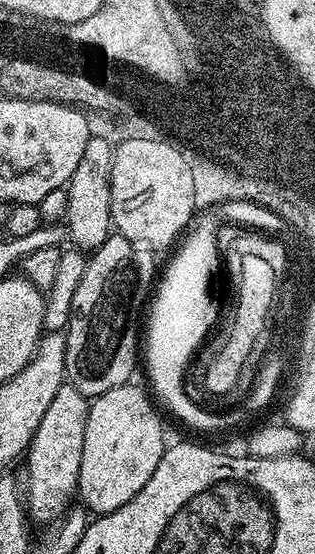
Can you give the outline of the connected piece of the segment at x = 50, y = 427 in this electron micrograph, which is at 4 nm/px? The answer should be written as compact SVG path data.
M63 381L60 392L56 392L56 400L48 404L48 412L44 412L44 420L40 420L40 428L36 428L34 438L24 454L24 463L26 462L24 505L31 523L39 522L40 527L49 527L57 523L66 514L71 503L75 501L80 476L80 456L84 456L84 424L88 424L89 411L90 402L87 395L82 394L73 381Z

